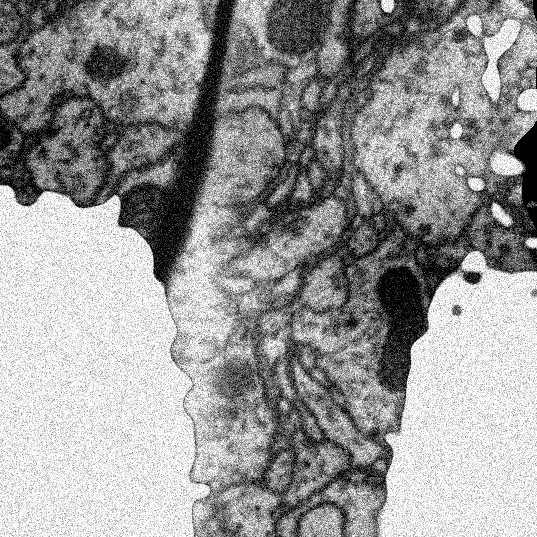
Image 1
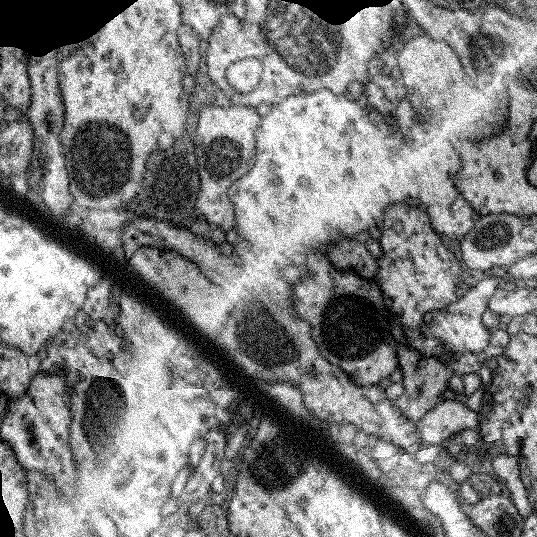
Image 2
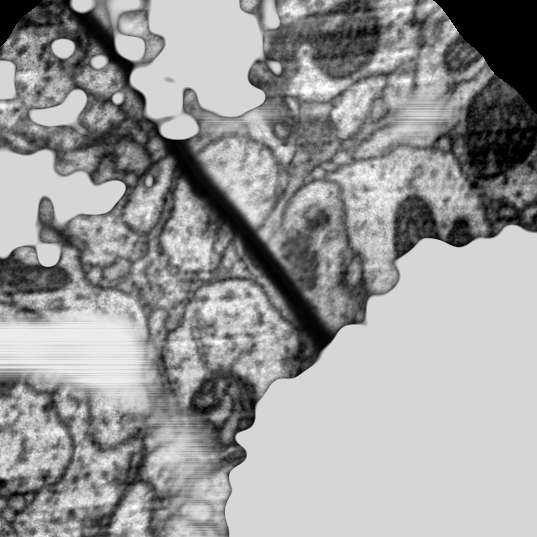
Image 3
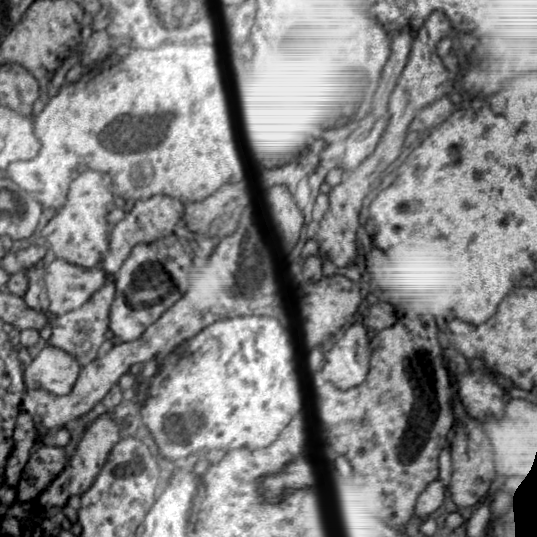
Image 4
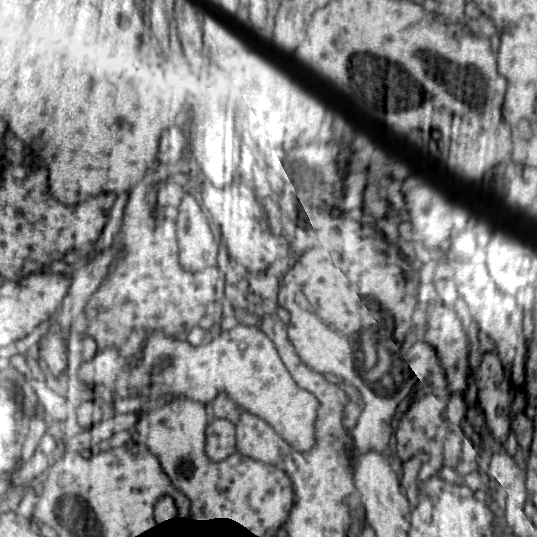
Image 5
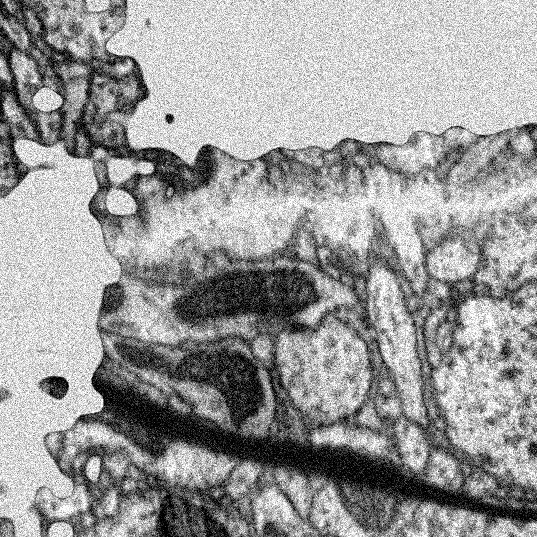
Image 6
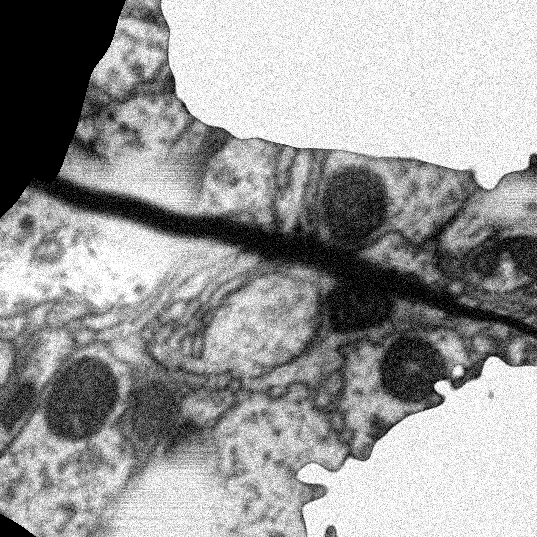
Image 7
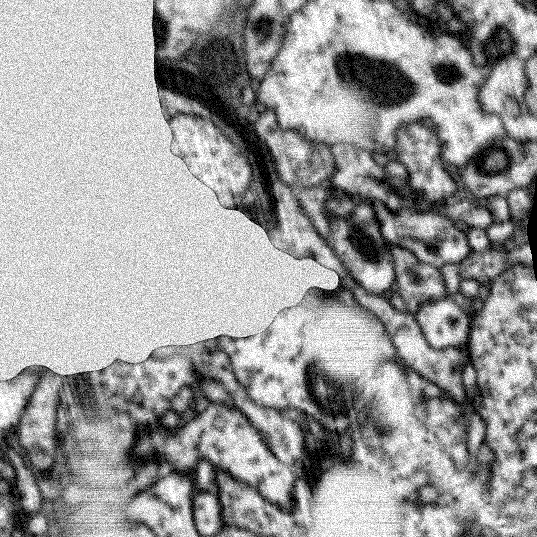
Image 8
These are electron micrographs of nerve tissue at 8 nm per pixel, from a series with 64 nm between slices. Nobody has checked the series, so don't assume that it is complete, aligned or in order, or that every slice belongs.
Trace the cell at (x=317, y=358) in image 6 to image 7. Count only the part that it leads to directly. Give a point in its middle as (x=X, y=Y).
(x=270, y=320)

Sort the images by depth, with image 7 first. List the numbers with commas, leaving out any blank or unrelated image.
7, 2, 1, 4, 8, 5, 3, 6

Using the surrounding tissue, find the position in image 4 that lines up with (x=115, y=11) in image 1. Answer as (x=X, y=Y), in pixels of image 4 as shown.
(x=142, y=83)

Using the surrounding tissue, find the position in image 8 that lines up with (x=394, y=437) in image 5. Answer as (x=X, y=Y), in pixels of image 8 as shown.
(x=354, y=460)

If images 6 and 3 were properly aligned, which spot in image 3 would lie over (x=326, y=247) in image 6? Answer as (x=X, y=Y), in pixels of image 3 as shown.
(x=214, y=248)

